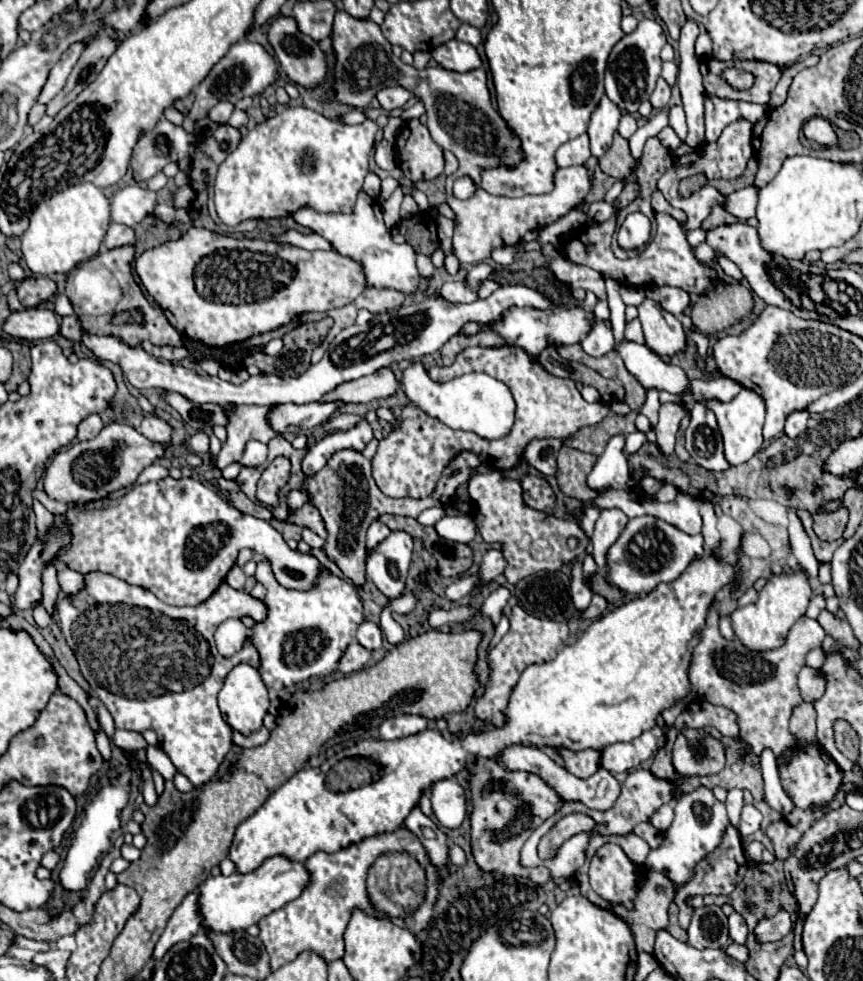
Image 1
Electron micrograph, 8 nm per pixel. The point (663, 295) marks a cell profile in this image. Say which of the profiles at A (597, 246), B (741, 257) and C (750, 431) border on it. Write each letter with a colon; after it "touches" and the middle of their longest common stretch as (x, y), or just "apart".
A: touches (669, 285)
B: apart
C: apart

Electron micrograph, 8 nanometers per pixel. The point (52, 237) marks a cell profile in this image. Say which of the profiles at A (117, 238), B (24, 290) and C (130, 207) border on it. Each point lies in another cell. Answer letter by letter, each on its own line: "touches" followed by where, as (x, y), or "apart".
A: touches (105, 234)
B: touches (44, 275)
C: touches (109, 208)

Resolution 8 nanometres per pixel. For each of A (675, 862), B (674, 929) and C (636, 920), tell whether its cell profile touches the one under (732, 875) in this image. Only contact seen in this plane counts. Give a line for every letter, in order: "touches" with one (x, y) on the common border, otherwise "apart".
A: touches (705, 858)
B: touches (677, 917)
C: touches (675, 894)

